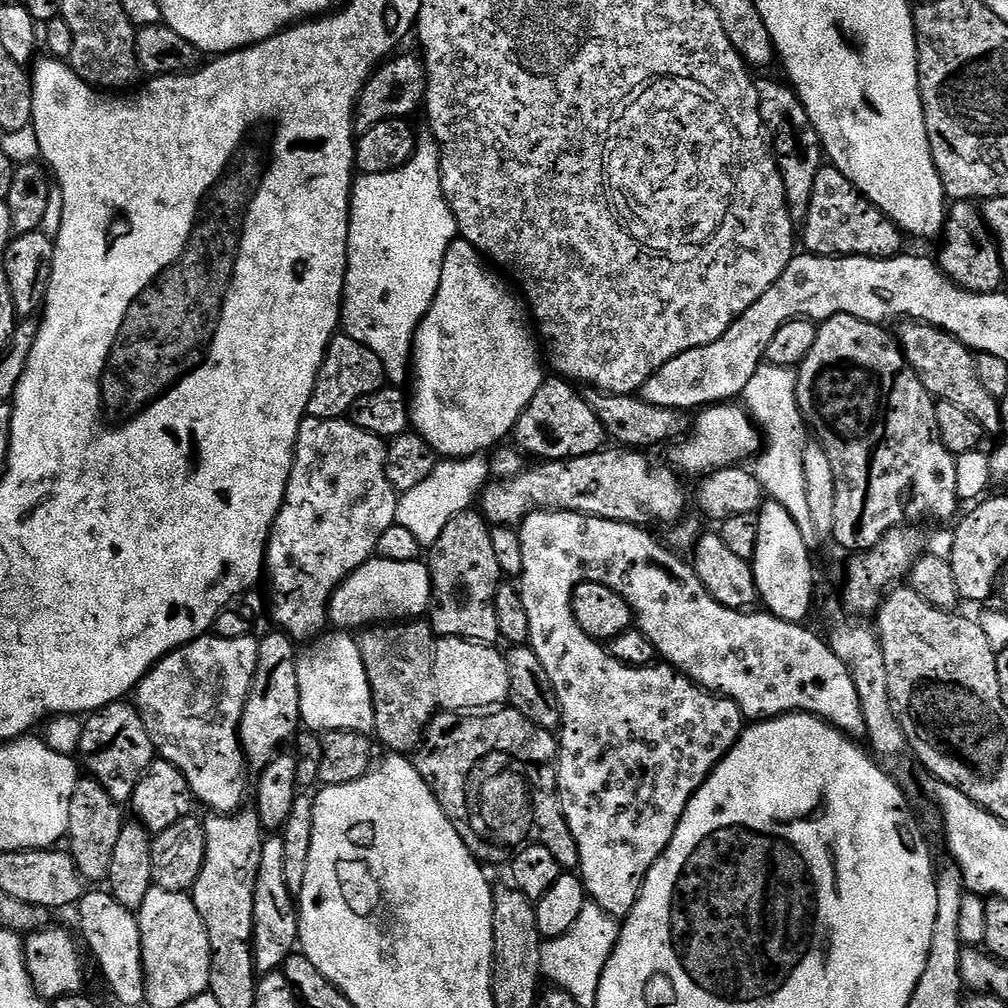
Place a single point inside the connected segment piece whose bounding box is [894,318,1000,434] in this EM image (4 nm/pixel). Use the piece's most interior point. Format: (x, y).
(948, 369)

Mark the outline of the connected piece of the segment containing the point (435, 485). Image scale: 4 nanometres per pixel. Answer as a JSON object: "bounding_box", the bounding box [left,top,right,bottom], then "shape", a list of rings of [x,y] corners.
{"bounding_box":[396,455,491,545],"shape":[[[487,455],[441,459],[425,480],[397,499],[396,523],[406,526],[406,530],[418,538],[420,545],[436,544],[438,538],[442,538],[442,530],[450,526],[452,519],[469,511],[479,501],[491,476],[491,462]]]}

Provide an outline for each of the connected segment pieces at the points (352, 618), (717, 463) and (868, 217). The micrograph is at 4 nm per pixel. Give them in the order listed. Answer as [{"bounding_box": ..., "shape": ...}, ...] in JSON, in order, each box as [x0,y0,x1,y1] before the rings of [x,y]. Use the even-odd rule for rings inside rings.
[{"bounding_box":[328,558,432,630],"shape":[[[373,558],[366,570],[347,576],[328,604],[328,619],[337,629],[353,630],[383,620],[412,620],[429,611],[432,606],[432,574],[427,563],[420,560],[390,562]]]},{"bounding_box":[671,402,762,478],"shape":[[[732,402],[714,404],[703,409],[693,424],[691,421],[690,431],[675,445],[677,448],[672,452],[671,463],[681,473],[689,472],[695,478],[703,478],[710,472],[743,465],[761,451],[762,437],[757,425],[743,407],[736,406]]]},{"bounding_box":[802,166,905,260],"shape":[[[821,166],[818,178],[814,178],[814,194],[810,194],[810,206],[802,228],[803,251],[813,256],[873,256],[876,260],[889,260],[892,256],[901,255],[903,248],[900,247],[905,240],[900,227],[885,212],[875,208],[837,168],[831,166]]]}]

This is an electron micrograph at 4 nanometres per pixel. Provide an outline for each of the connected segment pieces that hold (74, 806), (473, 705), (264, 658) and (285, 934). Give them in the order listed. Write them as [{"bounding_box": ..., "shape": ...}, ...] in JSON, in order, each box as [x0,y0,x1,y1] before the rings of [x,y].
[{"bounding_box":[66,778,126,881],"shape":[[[81,778],[76,783],[74,798],[70,798],[70,822],[66,848],[74,858],[85,881],[107,881],[114,846],[118,842],[118,833],[122,831],[122,826],[126,823],[126,816],[120,812],[123,812],[121,805],[116,804],[114,798],[110,798],[110,794],[106,794],[106,790],[97,780]]]},{"bounding_box":[434,636,510,714],"shape":[[[442,636],[437,639],[436,649],[434,650],[434,694],[436,695],[437,705],[443,711],[454,712],[457,714],[472,714],[477,710],[492,710],[497,706],[503,705],[508,700],[510,694],[510,670],[508,669],[508,658],[503,651],[499,652],[499,647],[487,644],[478,644],[475,640],[463,640],[457,636]]]},{"bounding_box":[240,630,301,769],"shape":[[[272,630],[268,637],[263,637],[260,665],[240,723],[240,745],[244,748],[244,759],[253,769],[265,768],[287,745],[284,743],[295,741],[301,731],[297,655],[297,645],[283,632]]]},{"bounding_box":[252,835,300,974],"shape":[[[269,835],[262,846],[262,862],[258,862],[258,882],[254,882],[252,957],[260,974],[283,969],[286,958],[298,948],[300,914],[297,897],[286,886],[285,855],[283,835]]]}]

